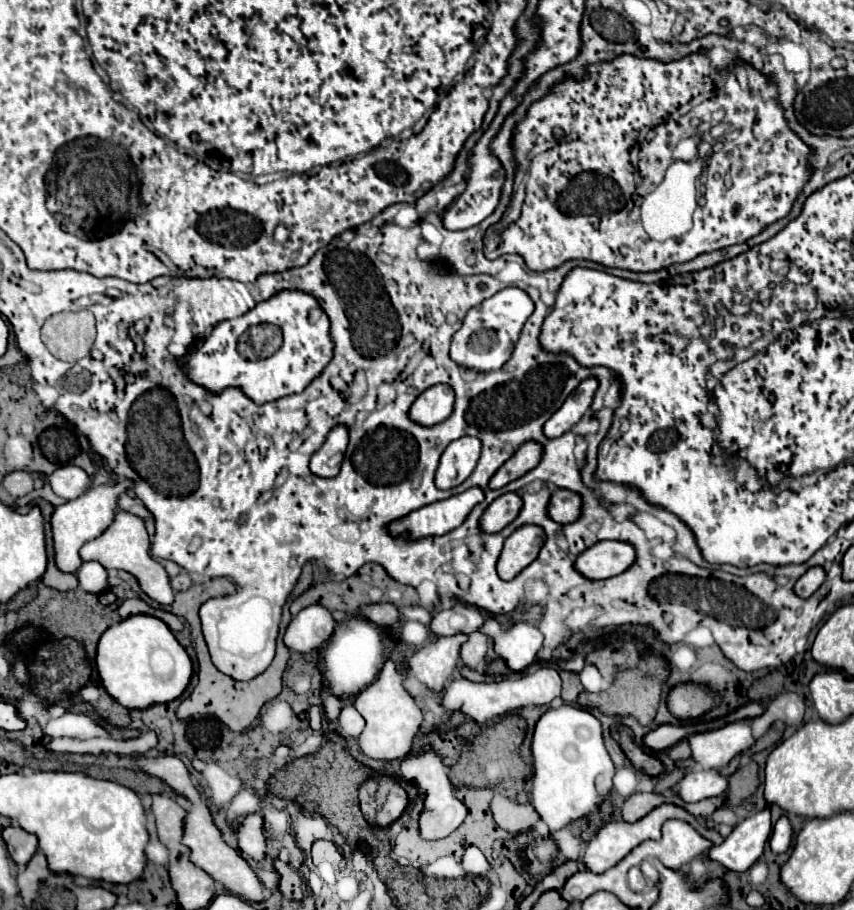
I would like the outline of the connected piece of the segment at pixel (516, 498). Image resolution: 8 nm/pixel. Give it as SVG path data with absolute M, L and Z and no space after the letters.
M507 492L499 496L497 500L493 500L493 504L485 510L481 518L483 532L503 530L507 524L511 524L511 520L515 520L515 516L519 514L519 508L523 508L523 498L517 492Z

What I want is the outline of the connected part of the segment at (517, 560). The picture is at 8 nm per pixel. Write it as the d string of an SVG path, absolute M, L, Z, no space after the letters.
M527 524L523 528L517 528L507 540L505 548L497 562L497 572L503 580L511 580L517 576L527 564L531 564L537 554L541 552L545 544L545 532L543 528L535 524Z

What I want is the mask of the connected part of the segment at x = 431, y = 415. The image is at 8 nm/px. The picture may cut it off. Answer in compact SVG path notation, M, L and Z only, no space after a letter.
M437 384L427 388L411 406L409 416L421 426L433 426L451 416L455 404L455 392L449 384Z

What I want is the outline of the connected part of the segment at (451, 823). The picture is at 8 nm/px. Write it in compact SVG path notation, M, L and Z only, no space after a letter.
M425 744L421 754L415 756L405 756L401 760L401 770L399 770L401 778L405 778L407 782L415 782L417 788L425 790L425 810L419 818L419 826L421 826L421 836L425 840L437 840L437 838L445 838L449 836L453 830L457 830L461 826L461 822L465 820L467 808L463 806L463 802L459 802L453 796L453 786L447 778L447 768L443 764L443 758L439 756L439 752L433 750L431 744Z

